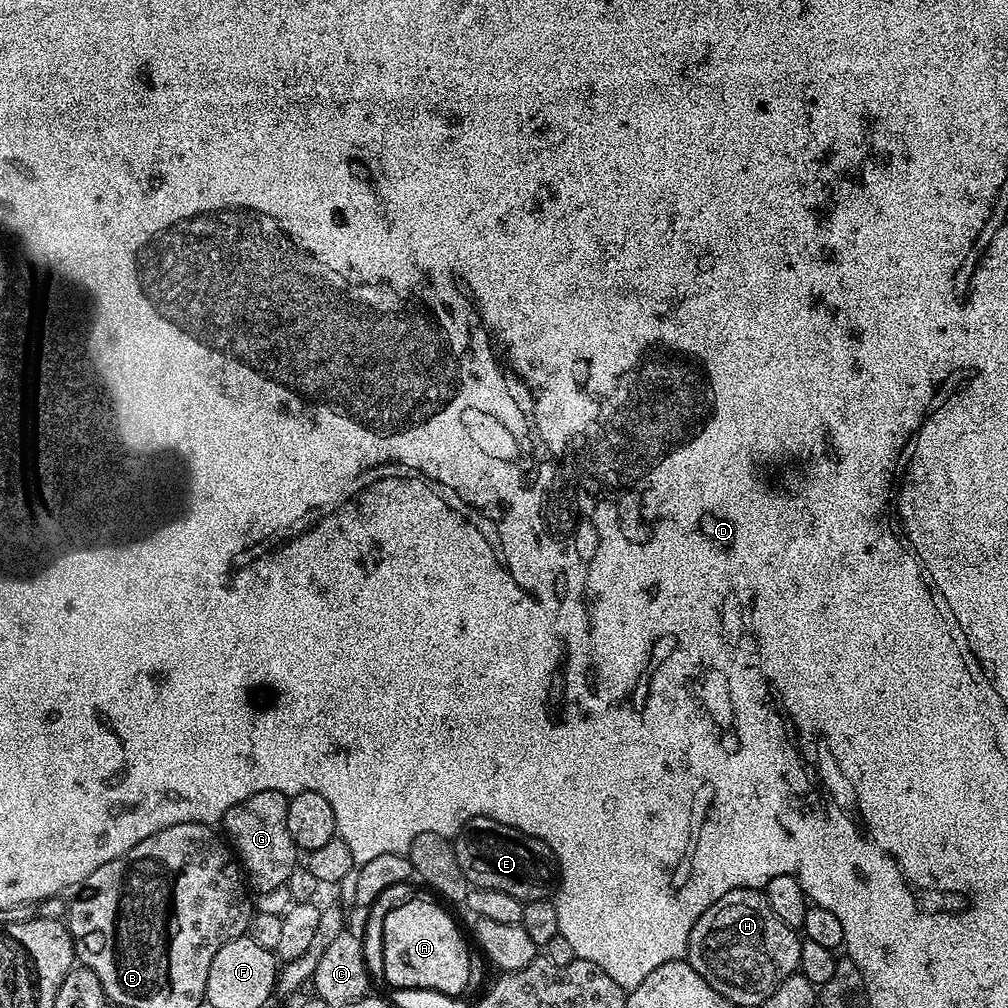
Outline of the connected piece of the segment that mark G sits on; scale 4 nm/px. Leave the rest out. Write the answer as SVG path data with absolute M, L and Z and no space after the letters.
M259 792L230 806L222 821L222 828L228 831L227 839L246 873L247 883L260 892L283 889L292 871L298 867L298 849L294 838L290 838L289 828L286 827L288 802L289 797L283 796L281 792Z

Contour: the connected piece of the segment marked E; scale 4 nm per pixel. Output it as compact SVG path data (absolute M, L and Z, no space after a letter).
M485 816L474 818L456 833L454 847L458 866L462 866L462 874L473 888L502 890L502 894L510 894L514 898L523 900L525 904L529 904L549 899L558 887L560 865L556 863L556 856L550 850L548 843L534 838L522 830L506 826L502 822L494 822Z

